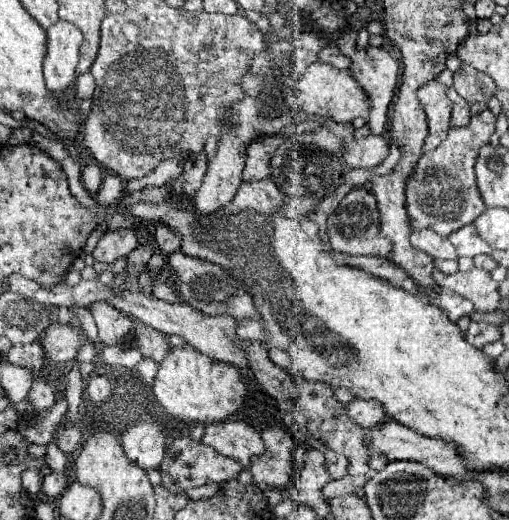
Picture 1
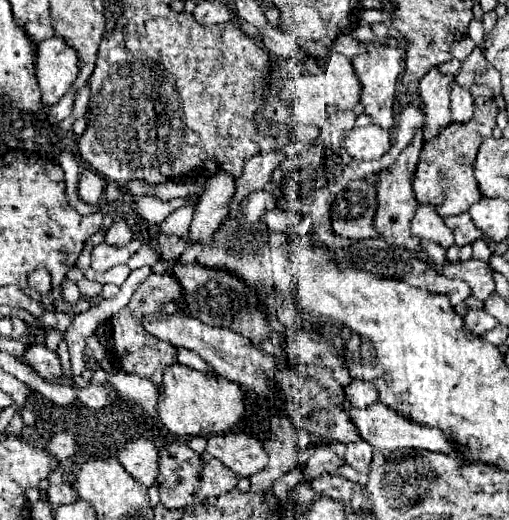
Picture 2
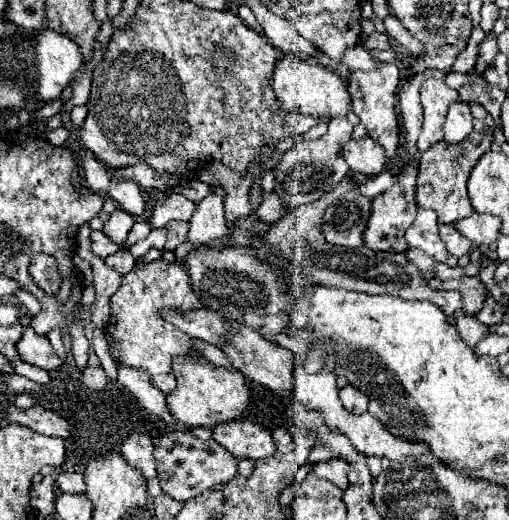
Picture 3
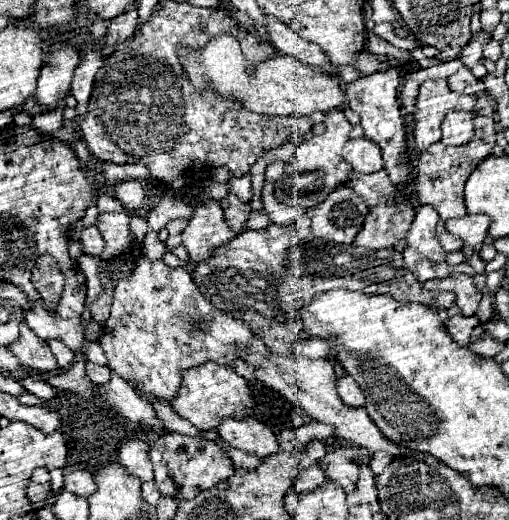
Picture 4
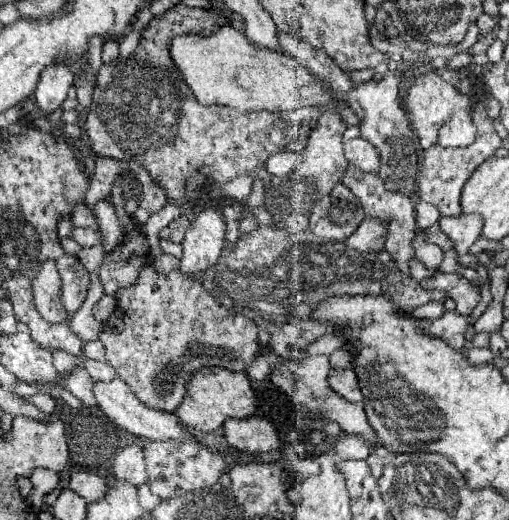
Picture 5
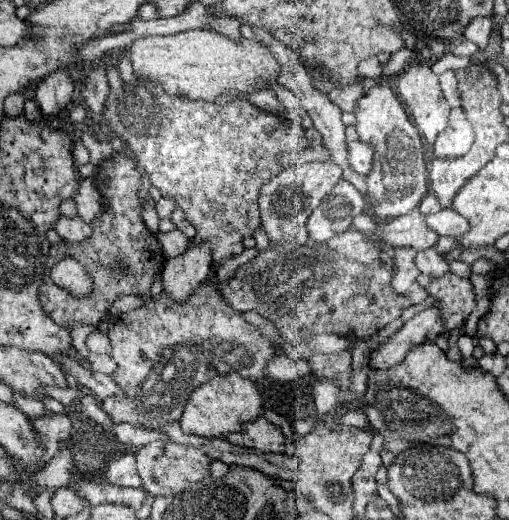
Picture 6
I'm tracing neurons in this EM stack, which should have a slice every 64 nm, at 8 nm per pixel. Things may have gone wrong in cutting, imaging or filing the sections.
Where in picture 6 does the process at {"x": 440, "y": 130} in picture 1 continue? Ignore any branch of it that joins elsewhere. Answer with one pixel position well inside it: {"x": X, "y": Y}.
{"x": 419, "y": 87}

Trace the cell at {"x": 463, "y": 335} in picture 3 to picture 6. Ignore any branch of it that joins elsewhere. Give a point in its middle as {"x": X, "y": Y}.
{"x": 423, "y": 328}

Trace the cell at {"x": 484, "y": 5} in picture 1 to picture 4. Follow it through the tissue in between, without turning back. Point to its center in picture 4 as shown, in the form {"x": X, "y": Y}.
{"x": 490, "y": 19}

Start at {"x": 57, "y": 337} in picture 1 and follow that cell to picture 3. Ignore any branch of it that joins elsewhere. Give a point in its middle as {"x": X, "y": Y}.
{"x": 35, "y": 349}

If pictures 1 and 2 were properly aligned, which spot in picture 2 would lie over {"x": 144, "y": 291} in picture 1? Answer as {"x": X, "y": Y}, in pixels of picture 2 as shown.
{"x": 142, "y": 303}

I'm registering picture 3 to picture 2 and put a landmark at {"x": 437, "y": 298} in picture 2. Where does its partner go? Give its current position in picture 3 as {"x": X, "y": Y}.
{"x": 435, "y": 310}

